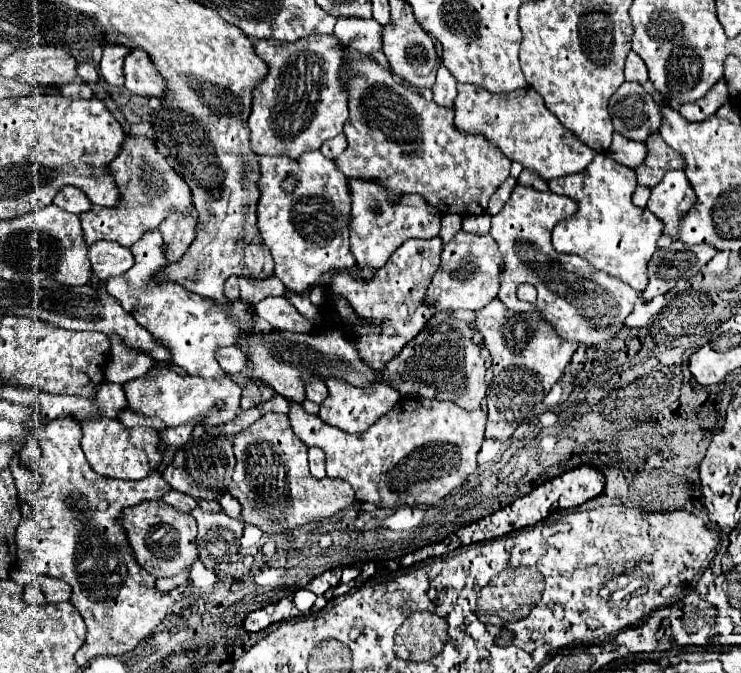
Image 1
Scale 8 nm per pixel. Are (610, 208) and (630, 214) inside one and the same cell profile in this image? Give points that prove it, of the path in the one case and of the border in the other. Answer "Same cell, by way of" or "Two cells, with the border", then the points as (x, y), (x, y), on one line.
Same cell, by way of (620, 211)

